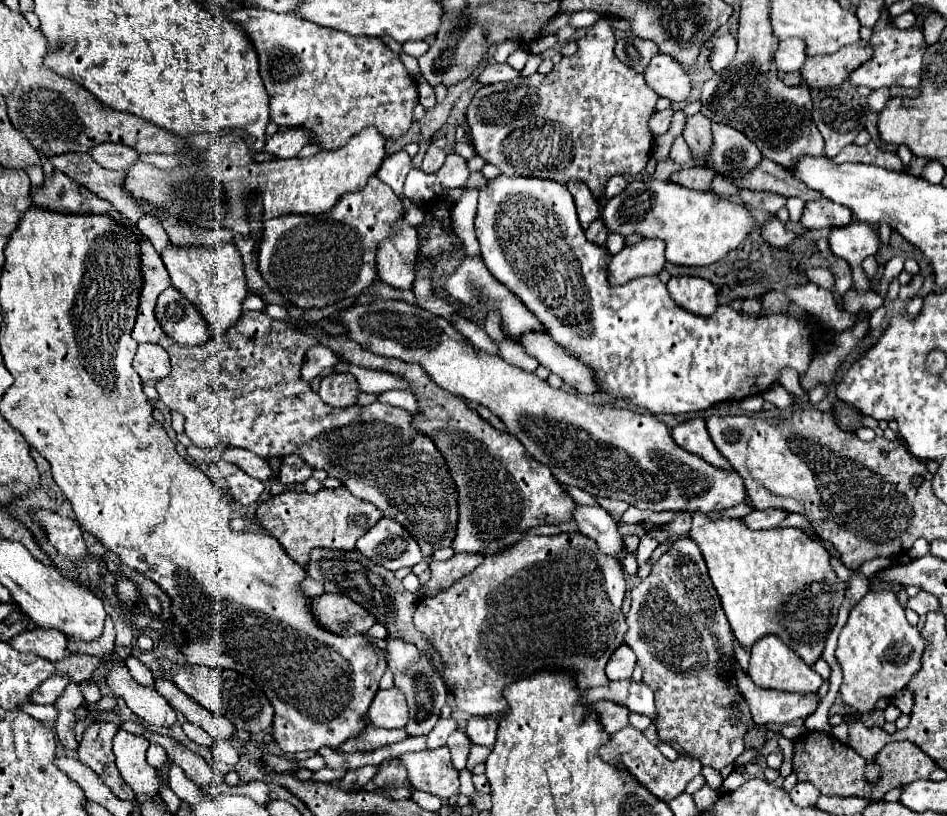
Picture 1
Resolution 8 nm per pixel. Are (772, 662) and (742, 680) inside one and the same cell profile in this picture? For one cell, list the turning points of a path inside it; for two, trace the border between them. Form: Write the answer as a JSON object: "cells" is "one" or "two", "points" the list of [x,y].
{"cells":"two","points":[[748,676],[759,688],[779,692],[788,692],[794,695],[809,695],[815,693]]}

